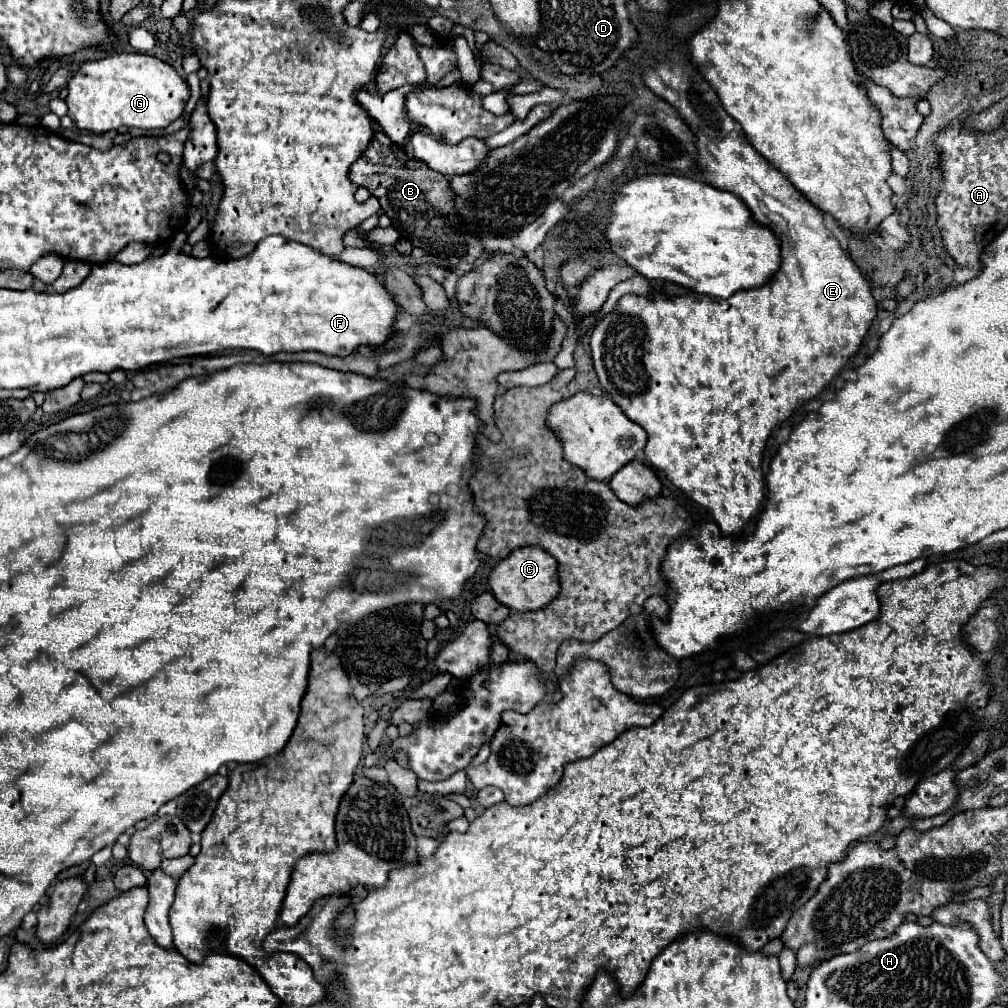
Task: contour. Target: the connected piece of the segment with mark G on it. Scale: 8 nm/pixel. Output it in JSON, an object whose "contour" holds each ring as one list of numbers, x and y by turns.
{"contour":[[115,53,101,61,81,63,67,83,69,117,81,131,107,133,119,127,163,129,183,115,189,87,177,71,157,57,145,53]]}

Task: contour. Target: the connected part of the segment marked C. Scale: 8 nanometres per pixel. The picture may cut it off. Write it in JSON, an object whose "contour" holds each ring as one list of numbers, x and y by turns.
{"contour":[[537,545,521,547,511,551,489,575,489,587,499,603,513,611,535,611,545,607,545,603,553,601,559,591,559,575,557,561]]}

